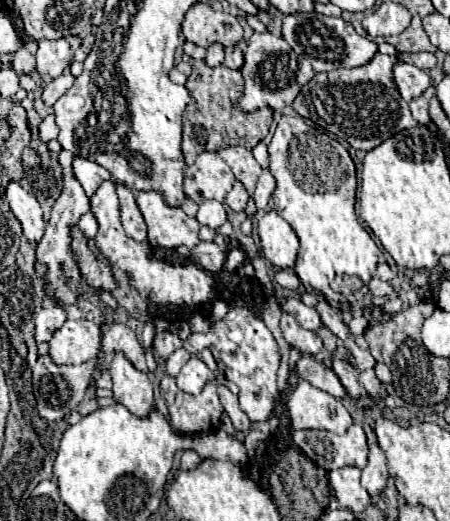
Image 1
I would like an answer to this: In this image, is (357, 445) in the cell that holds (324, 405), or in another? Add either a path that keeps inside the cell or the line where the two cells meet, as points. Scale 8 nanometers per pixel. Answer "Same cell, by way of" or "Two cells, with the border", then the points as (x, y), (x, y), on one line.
Two cells, with the border (293, 431), (315, 429), (334, 432), (338, 435), (345, 435), (348, 432), (348, 429), (353, 424)

